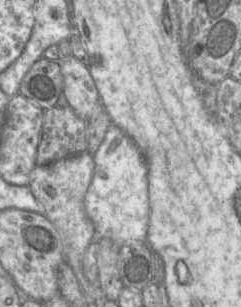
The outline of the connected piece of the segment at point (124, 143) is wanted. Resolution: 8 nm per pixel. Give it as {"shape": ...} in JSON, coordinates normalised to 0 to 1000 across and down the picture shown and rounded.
{"shape":[[[461,404],[407,489],[386,502],[390,560],[349,645],[349,678],[394,746],[398,772],[436,772],[506,801],[544,788],[610,788],[622,668],[614,638],[614,534],[560,463],[490,410]]]}

